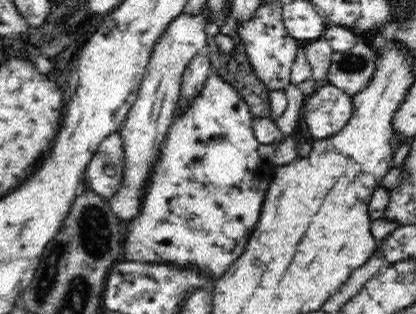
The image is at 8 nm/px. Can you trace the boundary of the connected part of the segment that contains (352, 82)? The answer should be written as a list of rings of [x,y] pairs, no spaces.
[[[365,43],[346,51],[333,50],[326,81],[348,95],[358,93],[375,70],[375,53]]]

